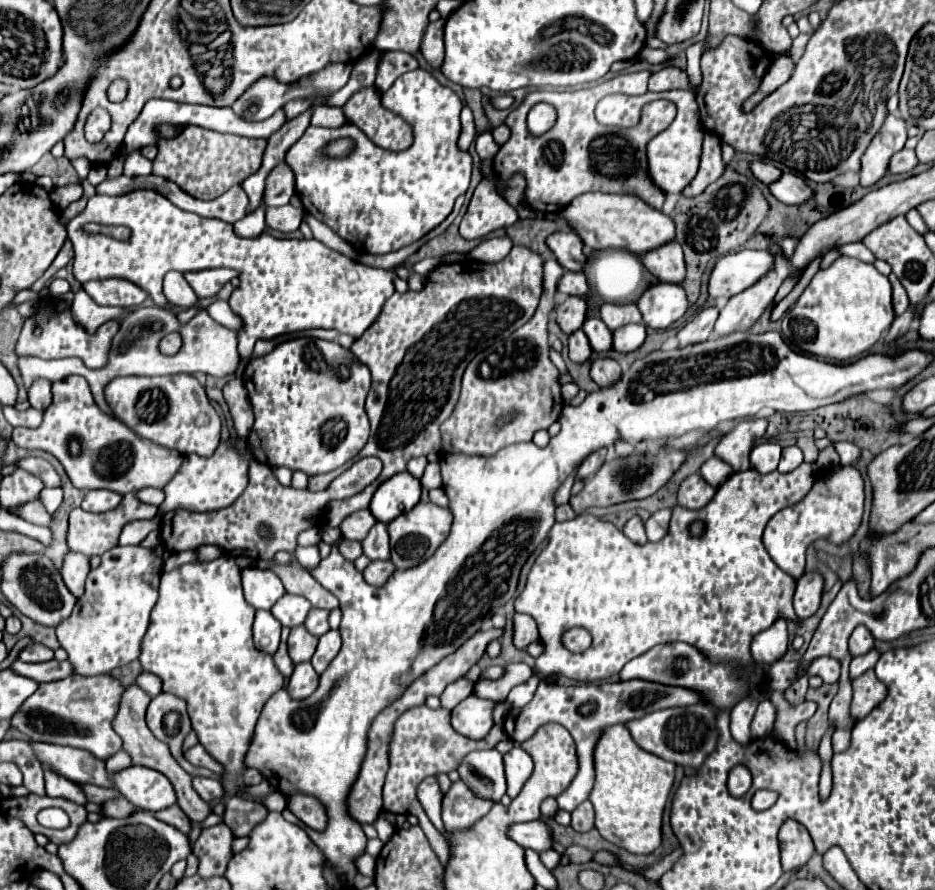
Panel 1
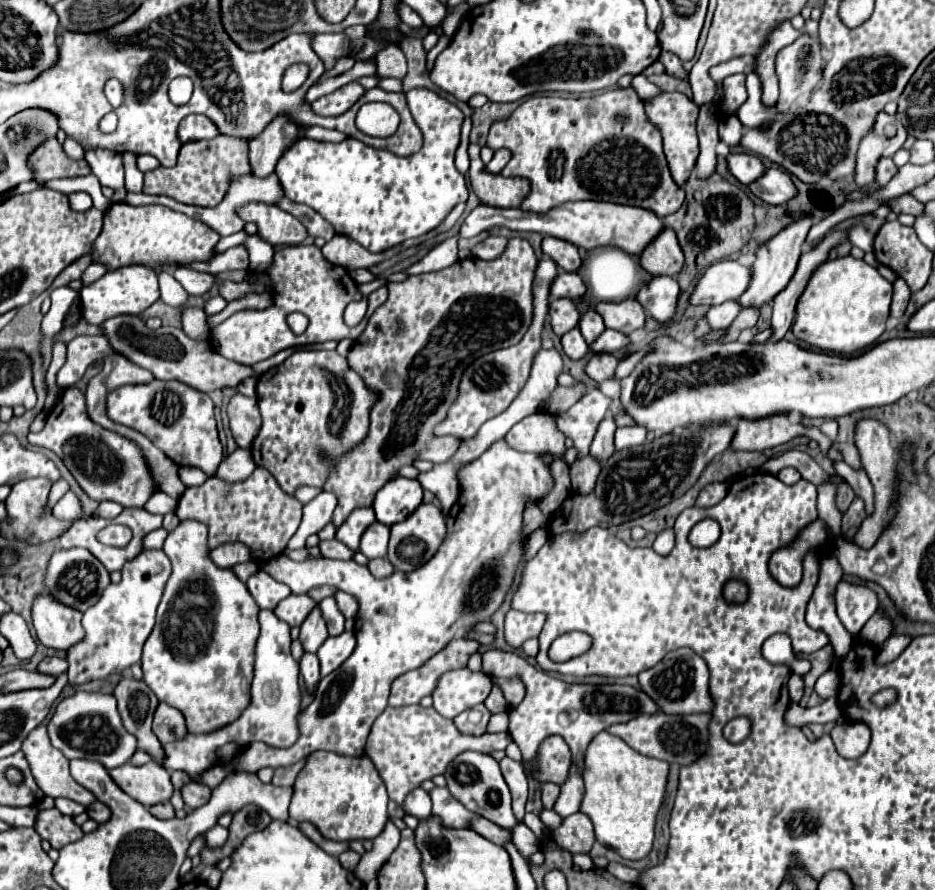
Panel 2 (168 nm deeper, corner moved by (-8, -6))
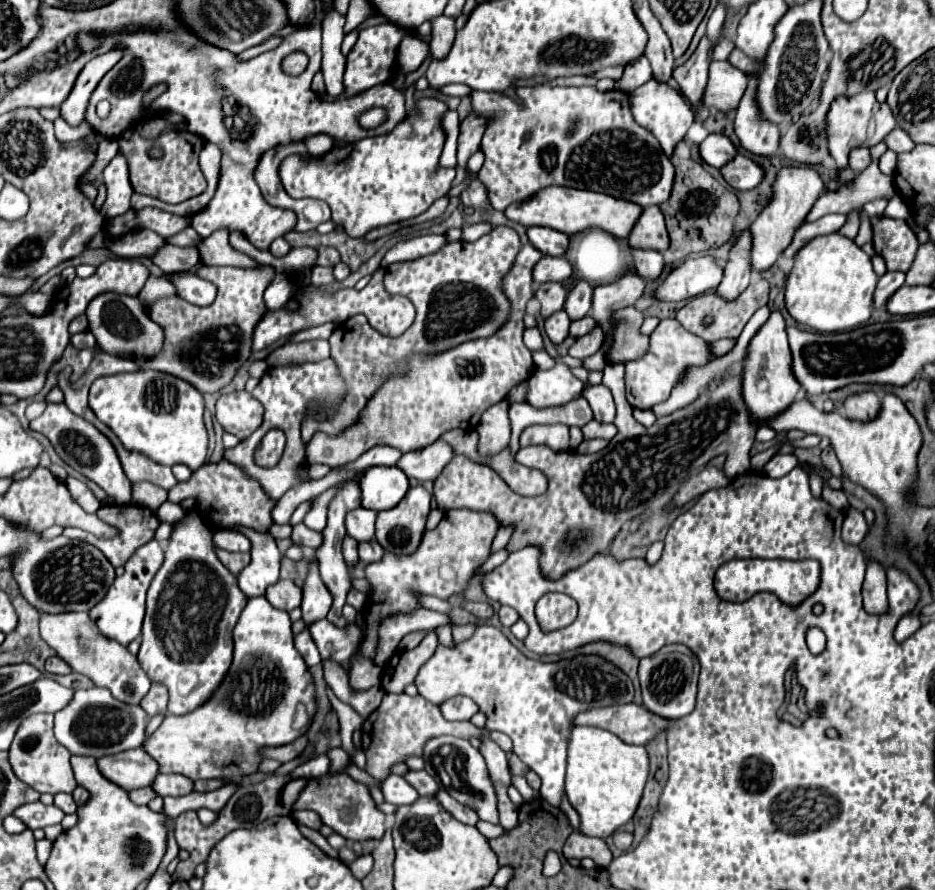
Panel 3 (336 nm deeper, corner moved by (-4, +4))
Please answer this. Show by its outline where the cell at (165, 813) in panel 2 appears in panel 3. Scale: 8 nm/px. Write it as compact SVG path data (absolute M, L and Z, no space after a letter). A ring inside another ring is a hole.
M146 786L146 788L138 788L138 790L130 790L128 796L134 804L148 804L152 798L156 798L156 792Z

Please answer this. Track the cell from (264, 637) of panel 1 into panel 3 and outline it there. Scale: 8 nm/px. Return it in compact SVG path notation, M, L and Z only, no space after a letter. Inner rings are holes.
M250 598L246 608L240 614L240 620L232 632L234 636L234 658L230 664L230 670L226 672L226 678L222 684L214 690L214 694L196 710L184 714L184 716L172 716L168 714L160 728L144 742L144 750L158 762L158 770L162 774L182 774L186 778L194 780L224 780L226 784L242 786L242 782L260 770L260 762L264 760L260 756L262 748L274 748L292 744L296 738L302 736L302 732L292 732L292 722L298 704L306 704L308 710L312 710L312 718L318 710L316 704L316 688L314 678L304 662L304 658L298 654L292 642L292 622L288 612L278 610L270 606L270 602L260 598Z

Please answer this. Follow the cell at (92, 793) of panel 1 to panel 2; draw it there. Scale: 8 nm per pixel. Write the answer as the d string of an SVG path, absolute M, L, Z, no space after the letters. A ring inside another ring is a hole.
M44 724L30 732L30 736L22 744L22 752L30 762L36 784L42 788L46 796L70 798L82 806L90 806L96 800L90 790L82 788L70 776L68 772L70 760L50 744Z

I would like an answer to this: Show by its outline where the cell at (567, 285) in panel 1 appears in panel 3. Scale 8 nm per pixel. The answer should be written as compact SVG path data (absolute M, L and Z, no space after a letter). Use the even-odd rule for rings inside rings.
M542 256L532 270L532 280L534 286L540 286L544 282L564 282L570 274L572 266L564 256Z

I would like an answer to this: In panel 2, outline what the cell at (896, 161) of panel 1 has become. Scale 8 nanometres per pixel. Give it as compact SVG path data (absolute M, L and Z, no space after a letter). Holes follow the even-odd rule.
M882 158L878 162L878 168L876 168L876 182L880 182L880 186L886 186L896 172L898 172L898 166L894 164L894 160L892 158Z

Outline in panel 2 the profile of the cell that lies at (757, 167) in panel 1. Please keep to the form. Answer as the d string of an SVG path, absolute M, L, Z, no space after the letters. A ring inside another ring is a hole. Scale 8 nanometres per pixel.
M728 154L728 170L742 182L742 184L752 184L766 172L766 166L760 162L758 156L754 154Z

